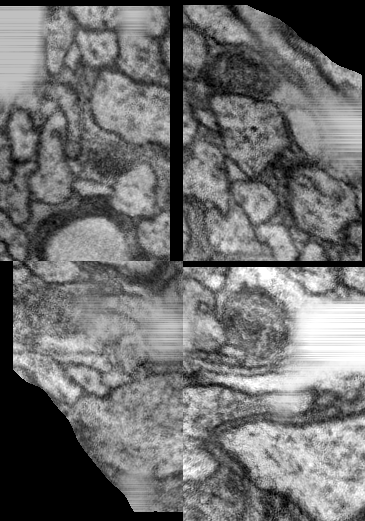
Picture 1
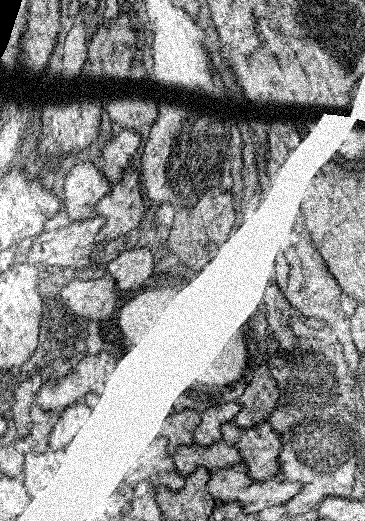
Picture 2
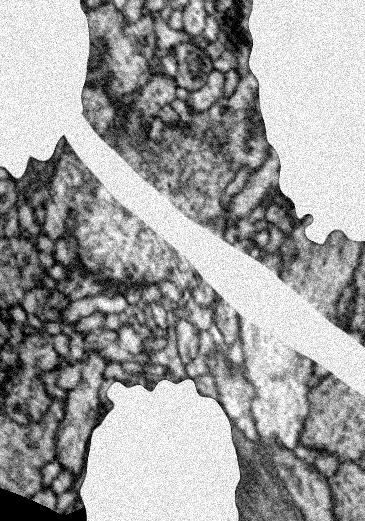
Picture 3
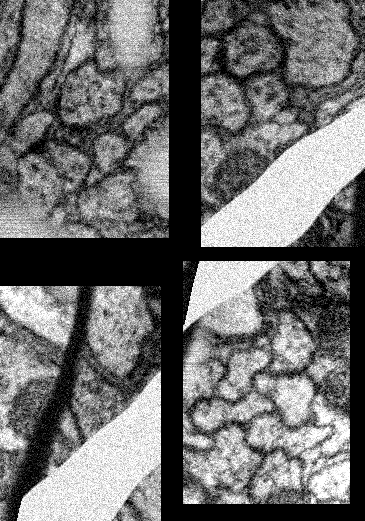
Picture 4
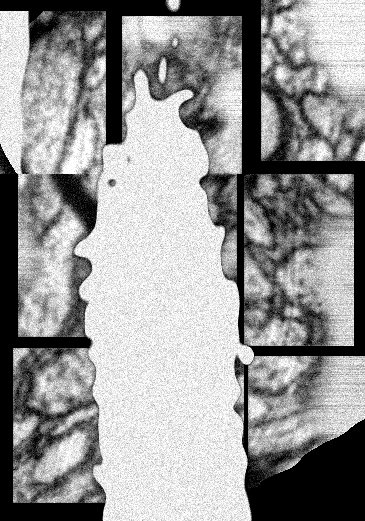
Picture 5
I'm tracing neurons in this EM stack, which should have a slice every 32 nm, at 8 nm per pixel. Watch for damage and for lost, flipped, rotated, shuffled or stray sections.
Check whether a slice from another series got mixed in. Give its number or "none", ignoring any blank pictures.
3

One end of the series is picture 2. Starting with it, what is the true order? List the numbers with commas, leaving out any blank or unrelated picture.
2, 1, 4, 5

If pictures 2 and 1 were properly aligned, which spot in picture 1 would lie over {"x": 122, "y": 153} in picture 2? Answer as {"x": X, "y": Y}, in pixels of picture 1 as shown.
{"x": 278, "y": 244}

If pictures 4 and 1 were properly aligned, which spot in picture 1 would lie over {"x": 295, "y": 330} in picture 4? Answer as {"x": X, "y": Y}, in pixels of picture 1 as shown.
{"x": 69, "y": 274}

